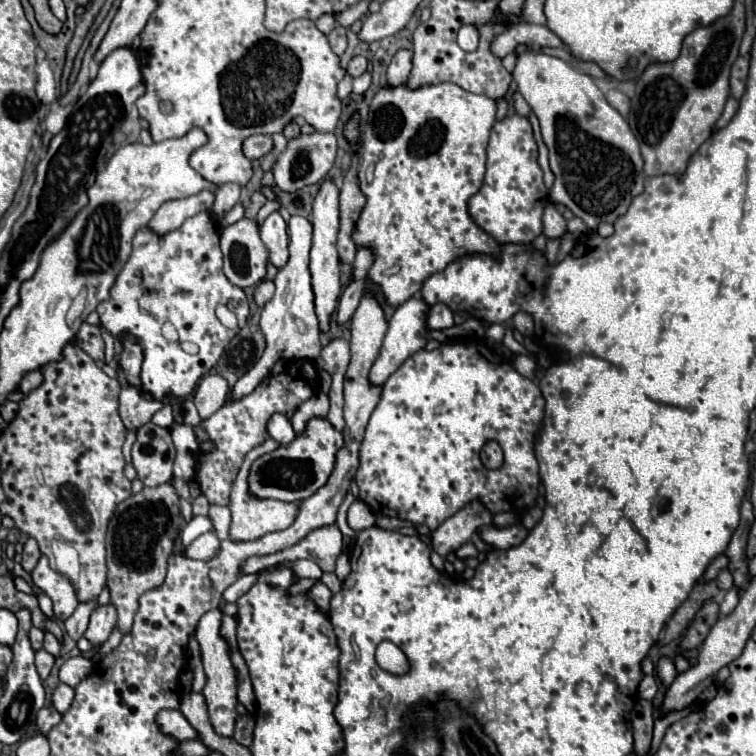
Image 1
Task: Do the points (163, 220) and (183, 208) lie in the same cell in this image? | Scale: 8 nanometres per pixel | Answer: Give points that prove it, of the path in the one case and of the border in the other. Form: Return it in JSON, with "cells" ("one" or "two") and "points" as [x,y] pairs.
{"cells":"one","points":[[170,209]]}

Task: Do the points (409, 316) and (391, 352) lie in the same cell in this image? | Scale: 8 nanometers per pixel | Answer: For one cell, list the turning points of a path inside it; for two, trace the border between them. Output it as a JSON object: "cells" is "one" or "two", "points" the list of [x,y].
{"cells":"one","points":[[392,348]]}

